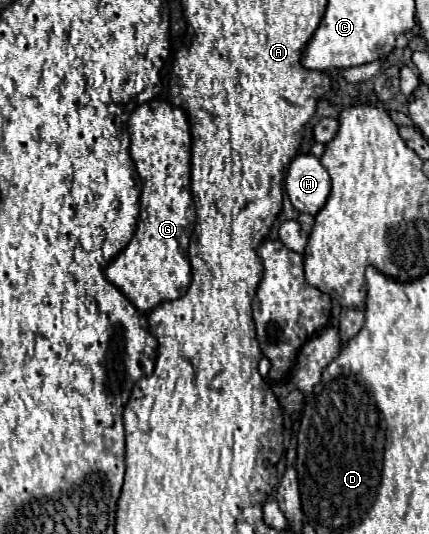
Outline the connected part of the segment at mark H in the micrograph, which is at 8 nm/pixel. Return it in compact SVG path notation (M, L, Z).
M297 155L285 177L285 191L297 211L317 215L329 197L331 179L317 157Z

